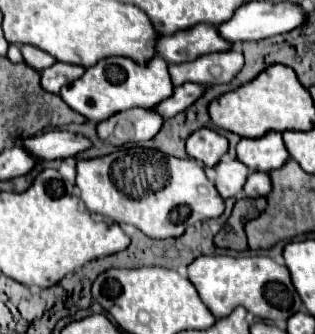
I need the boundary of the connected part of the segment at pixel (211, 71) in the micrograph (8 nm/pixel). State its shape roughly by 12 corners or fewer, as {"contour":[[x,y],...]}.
{"contour":[[243,52],[168,63],[173,86],[227,84],[243,68]]}

